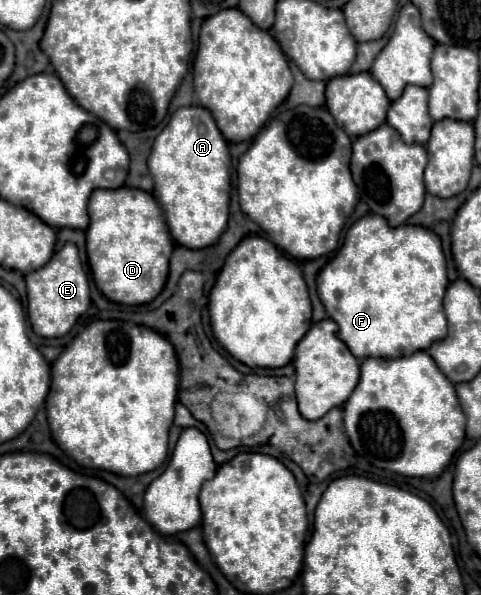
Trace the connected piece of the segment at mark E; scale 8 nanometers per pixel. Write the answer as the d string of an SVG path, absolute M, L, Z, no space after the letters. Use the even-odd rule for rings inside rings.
M66 244L44 268L26 274L26 290L32 330L44 338L58 338L68 334L76 320L90 308L89 280L80 264L78 248L74 244Z

